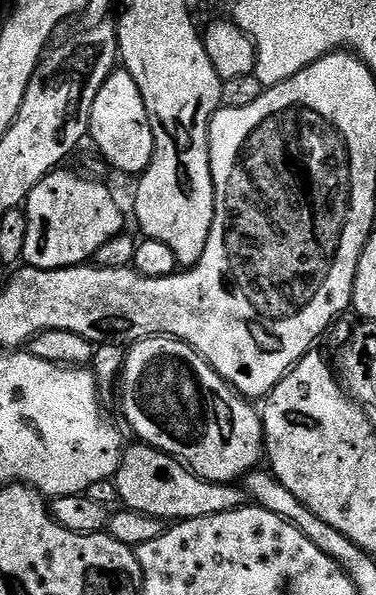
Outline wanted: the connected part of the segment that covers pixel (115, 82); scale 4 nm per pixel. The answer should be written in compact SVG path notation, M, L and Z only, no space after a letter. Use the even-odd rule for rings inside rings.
M125 67L115 68L104 87L100 87L96 103L92 103L88 137L91 142L94 140L99 155L122 173L141 175L152 163L154 136L150 130L150 116L144 107L140 87L136 87L136 79L128 75Z

